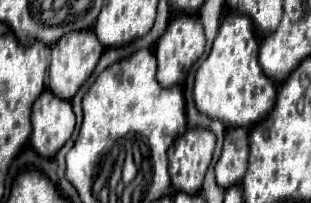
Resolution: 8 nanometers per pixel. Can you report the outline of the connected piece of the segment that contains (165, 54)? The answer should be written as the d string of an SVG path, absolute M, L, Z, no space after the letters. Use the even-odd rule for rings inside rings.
M174 16L156 44L160 86L178 86L184 82L190 66L202 56L206 46L204 28L196 16Z

